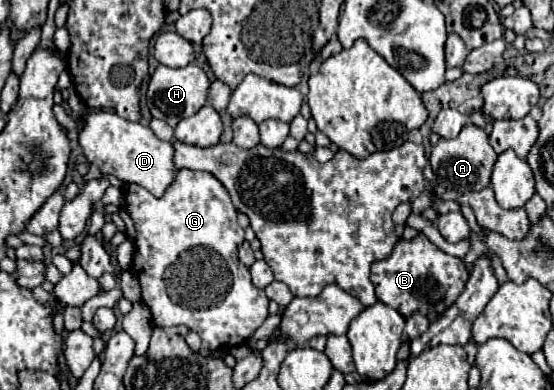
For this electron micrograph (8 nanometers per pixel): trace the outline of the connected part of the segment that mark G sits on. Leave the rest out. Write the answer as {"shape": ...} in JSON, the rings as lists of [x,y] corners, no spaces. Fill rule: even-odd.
{"shape":[[[181,168],[175,172],[175,178],[171,182],[171,186],[165,190],[165,194],[161,198],[153,196],[147,188],[139,186],[139,184],[129,184],[127,190],[125,190],[125,210],[127,214],[133,218],[133,224],[135,224],[135,252],[133,252],[133,262],[131,262],[131,272],[137,274],[137,280],[141,284],[141,300],[145,302],[145,306],[149,308],[151,312],[151,318],[153,318],[153,324],[155,326],[181,326],[185,324],[189,330],[197,332],[201,342],[203,342],[203,348],[205,350],[217,350],[221,346],[237,346],[241,342],[245,342],[261,324],[263,320],[269,316],[269,310],[267,310],[267,304],[269,304],[269,298],[265,296],[265,292],[261,288],[255,288],[253,282],[251,282],[251,274],[249,274],[249,268],[245,264],[239,262],[237,258],[237,248],[243,244],[243,228],[237,224],[237,208],[233,206],[231,202],[231,196],[229,192],[225,190],[225,186],[209,172],[199,172],[199,170],[187,170],[187,168]]]}

